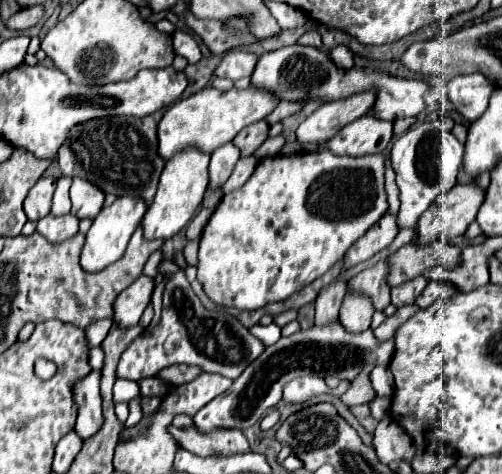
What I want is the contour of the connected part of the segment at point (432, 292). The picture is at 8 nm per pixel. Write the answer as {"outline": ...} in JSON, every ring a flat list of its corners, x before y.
{"outline":[[428,283,426,289,420,293,420,297,414,301,414,305,424,309,424,307,432,305,438,297,450,299,454,293,456,293,456,289,452,285,448,285,448,283]]}

